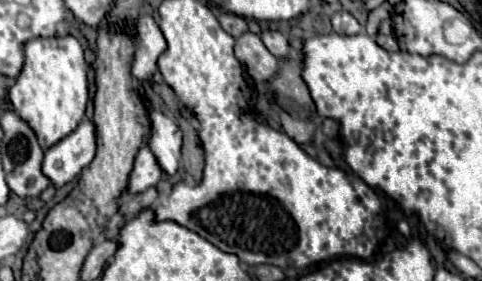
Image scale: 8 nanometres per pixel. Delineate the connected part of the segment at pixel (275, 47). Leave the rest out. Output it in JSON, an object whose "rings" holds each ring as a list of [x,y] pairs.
{"rings":[[[263,30],[261,40],[263,40],[263,44],[267,46],[267,50],[269,50],[277,60],[287,58],[287,54],[289,54],[289,50],[291,50],[291,44],[289,44],[287,36],[283,36],[283,34],[277,32],[277,30]]]}

